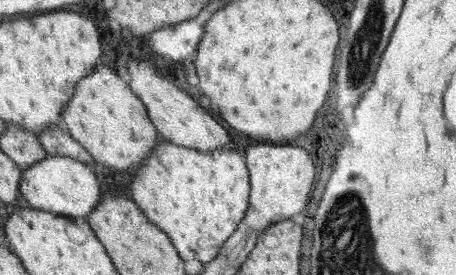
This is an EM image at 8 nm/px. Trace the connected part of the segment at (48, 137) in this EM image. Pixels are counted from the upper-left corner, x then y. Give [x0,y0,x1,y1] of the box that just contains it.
[39,124,94,164]

